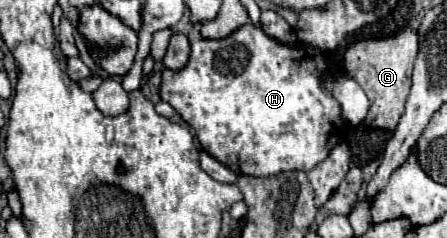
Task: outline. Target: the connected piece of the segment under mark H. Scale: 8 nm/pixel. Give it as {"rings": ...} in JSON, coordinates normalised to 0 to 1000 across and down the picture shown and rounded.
{"rings":[[[546,101],[501,168],[452,160],[434,176],[425,252],[407,294],[362,303],[358,403],[416,521],[438,538],[443,597],[488,681],[528,731],[604,748],[622,723],[698,714],[770,588],[779,521],[761,487],[756,429],[720,370],[725,311],[734,311],[729,252],[694,252],[689,193],[626,185],[600,160],[577,109]]]}

